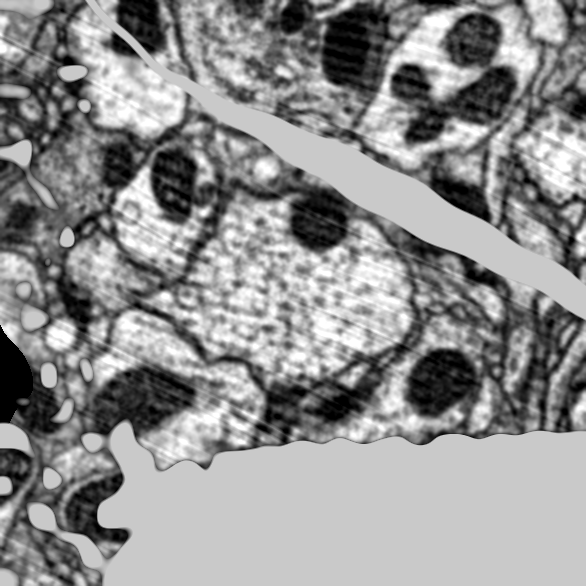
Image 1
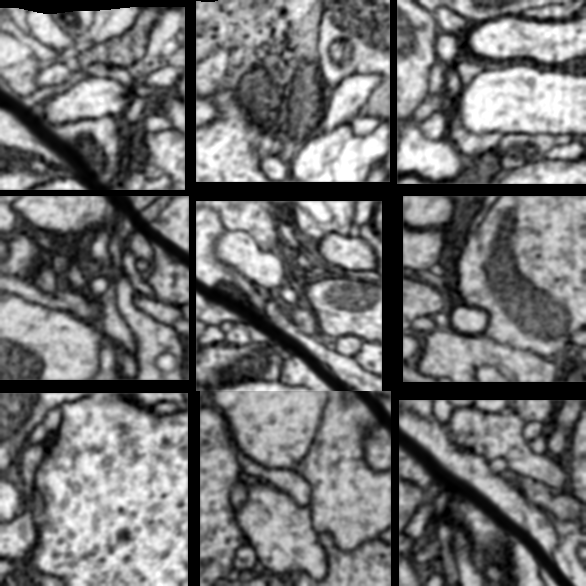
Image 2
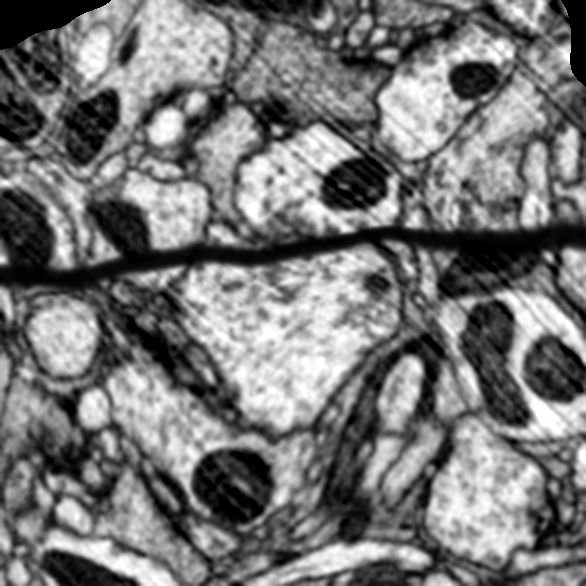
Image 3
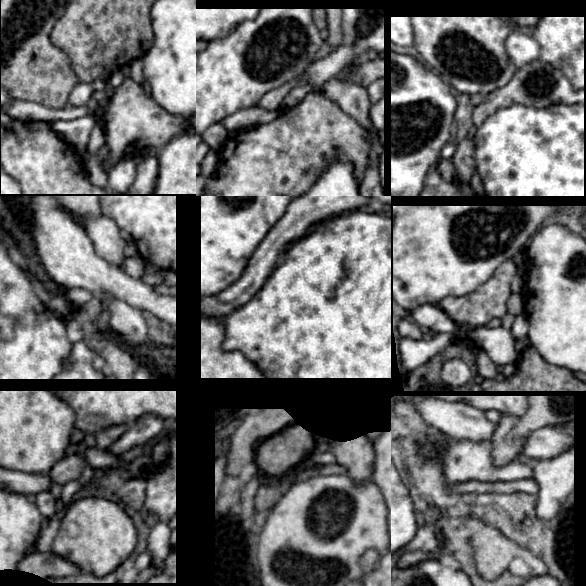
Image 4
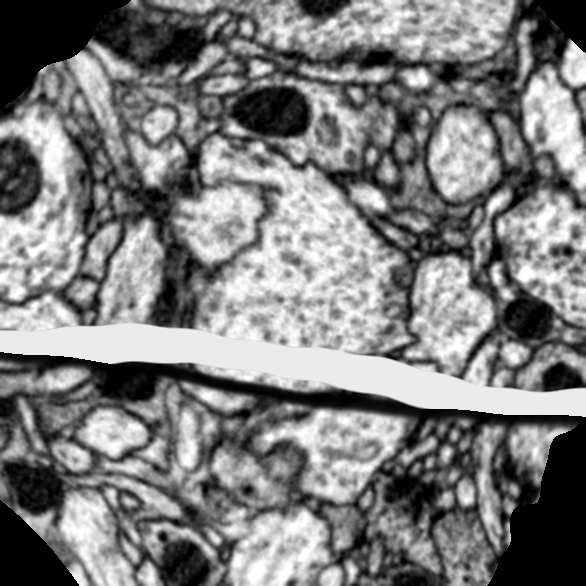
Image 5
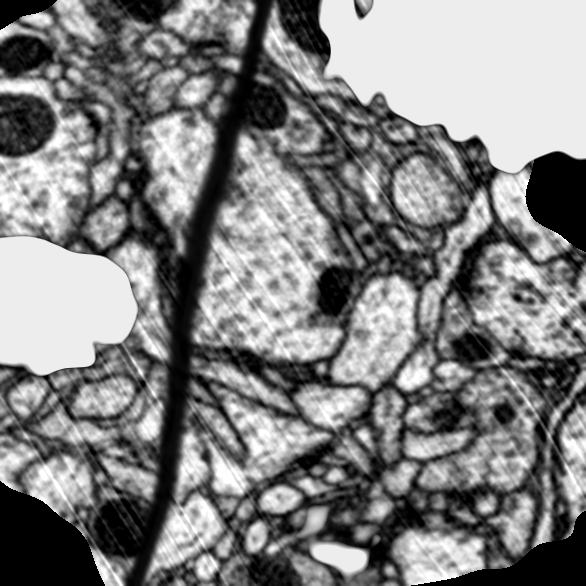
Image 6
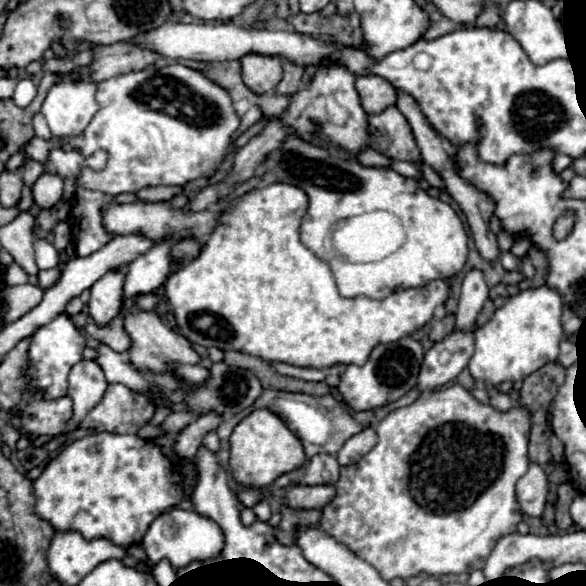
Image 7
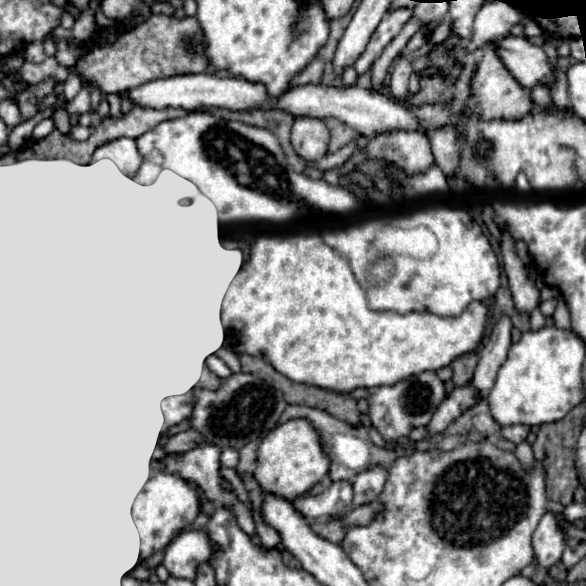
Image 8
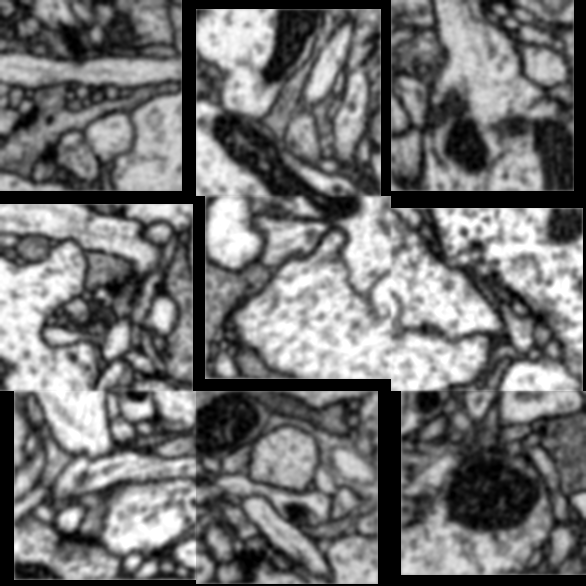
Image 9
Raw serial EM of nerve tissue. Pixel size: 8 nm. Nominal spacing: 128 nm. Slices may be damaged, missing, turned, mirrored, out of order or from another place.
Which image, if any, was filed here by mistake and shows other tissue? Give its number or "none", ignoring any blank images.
2

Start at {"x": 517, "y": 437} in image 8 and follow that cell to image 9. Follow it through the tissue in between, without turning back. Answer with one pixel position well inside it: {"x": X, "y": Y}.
{"x": 516, "y": 432}

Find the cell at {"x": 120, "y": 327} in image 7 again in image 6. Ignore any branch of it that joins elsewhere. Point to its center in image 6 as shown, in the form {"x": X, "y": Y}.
{"x": 387, "y": 406}

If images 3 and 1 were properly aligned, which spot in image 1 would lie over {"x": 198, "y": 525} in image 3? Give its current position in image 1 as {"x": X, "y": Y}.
{"x": 460, "y": 426}

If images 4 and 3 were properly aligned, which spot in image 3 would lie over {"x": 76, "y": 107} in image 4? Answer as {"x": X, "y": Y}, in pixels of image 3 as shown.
{"x": 206, "y": 77}

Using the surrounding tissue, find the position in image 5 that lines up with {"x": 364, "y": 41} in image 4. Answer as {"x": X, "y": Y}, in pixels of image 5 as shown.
{"x": 190, "y": 61}

